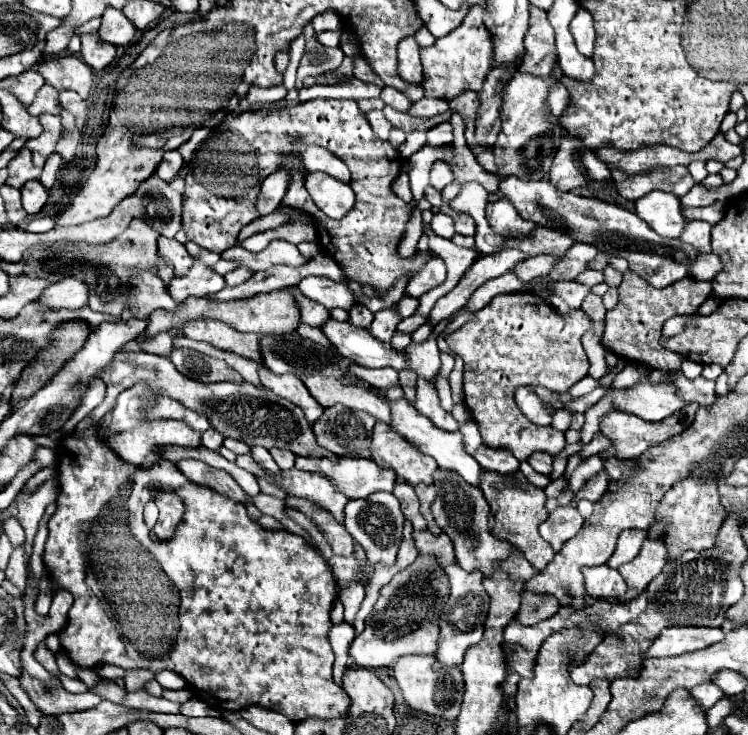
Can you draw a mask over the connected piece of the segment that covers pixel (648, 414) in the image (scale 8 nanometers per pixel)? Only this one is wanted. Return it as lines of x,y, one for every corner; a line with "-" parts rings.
640,381
634,387
614,393
614,405
620,411
632,413
644,421
662,421
674,411
682,409
684,403
670,383

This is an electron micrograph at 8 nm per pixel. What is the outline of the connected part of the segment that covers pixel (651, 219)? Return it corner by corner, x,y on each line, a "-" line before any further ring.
652,191
634,201
636,215
662,237
680,237
686,221
680,213
678,197
664,191

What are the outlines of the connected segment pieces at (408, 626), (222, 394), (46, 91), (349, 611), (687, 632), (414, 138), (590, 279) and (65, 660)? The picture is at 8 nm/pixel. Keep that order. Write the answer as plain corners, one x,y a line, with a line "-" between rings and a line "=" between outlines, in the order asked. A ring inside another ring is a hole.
420,553
418,559
398,571
388,585
380,589
380,597
374,605
366,629
358,635
350,647
350,657
360,667
386,667
394,659
410,653
434,653
438,647
440,615
450,595
450,581
434,555
=
118,351
118,353
114,353
114,359
108,363
108,367
104,367
98,373
100,379
102,379
102,373
104,373
104,383
108,385
106,399
100,407
90,411
90,415
86,417
86,421
88,421
86,425
84,425
84,419
78,423
76,433
84,431
86,427
90,427
94,423
100,423
104,413
108,413
114,407
118,393
130,389
136,383
144,383
150,387
150,391
154,391
154,395
166,395
166,397
182,403
184,407
188,407
192,411
198,411
206,417
214,417
212,427
218,433
222,433
224,437
240,439
240,441
246,441
250,445
258,441
258,445
262,445
266,449
282,447
282,449
288,449
288,451
302,455
302,457
328,457
328,455
332,455
316,443
312,427
306,421
306,417
298,405
294,405
286,399
280,399
270,389
254,387
248,381
244,381
244,383
208,383
208,385
198,383
198,381
186,379
182,373
178,373
168,357
150,355
146,351
=
44,85
38,93
36,93
36,99
32,101
32,105
28,107
30,115
38,117
42,113
52,113
52,115
58,115
62,111
60,103
58,103
58,91
50,89
48,85
=
354,579
350,583
350,587
342,587
338,591
338,601
344,605
344,619
348,623
352,623
356,611
360,609
360,603
364,599
364,587
360,583
360,579
=
668,627
658,635
658,639
644,653
644,657
682,655
710,647
722,639
724,633
720,627
=
412,131
412,133
408,133
408,139
398,147
398,153
402,159
406,159
406,155
416,153
424,143
426,143
426,133
424,131
=
588,269
588,271
582,271
582,275
578,275
576,281
592,288
596,283
602,283
602,281
604,281
604,275
602,275
602,271
592,271
592,269
=
58,651
58,653
56,653
56,663
58,663
58,669
60,669
64,675
76,677
76,675
74,675
74,663
70,661
70,657
68,657
64,651

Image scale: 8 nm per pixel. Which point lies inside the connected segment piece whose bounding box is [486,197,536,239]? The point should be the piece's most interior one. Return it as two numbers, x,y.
503,218

